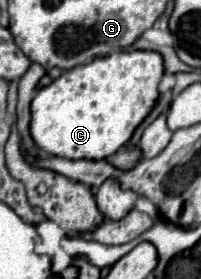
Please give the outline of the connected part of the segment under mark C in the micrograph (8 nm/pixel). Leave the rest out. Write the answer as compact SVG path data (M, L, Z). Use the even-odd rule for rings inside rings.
M122 50L106 58L96 58L88 64L76 66L56 78L50 86L40 88L32 100L30 132L36 146L52 156L70 160L102 160L116 154L140 126L140 122L152 112L158 100L158 84L164 76L164 62L158 52L148 50Z

